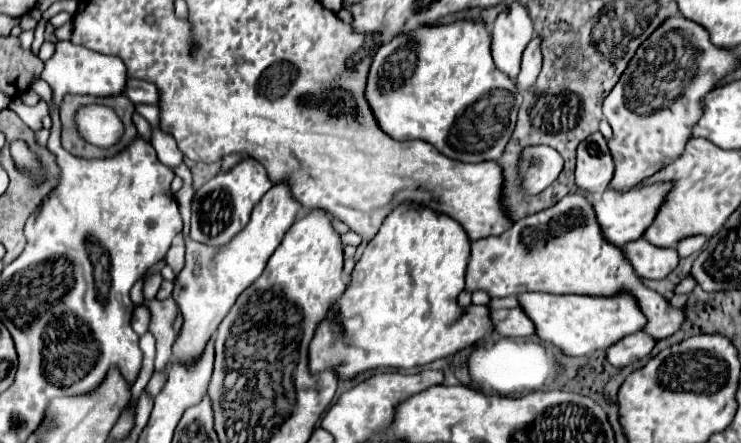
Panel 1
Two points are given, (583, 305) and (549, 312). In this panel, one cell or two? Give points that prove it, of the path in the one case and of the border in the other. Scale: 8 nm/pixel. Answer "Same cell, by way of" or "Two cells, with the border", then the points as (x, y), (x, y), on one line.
Same cell, by way of (565, 306)

